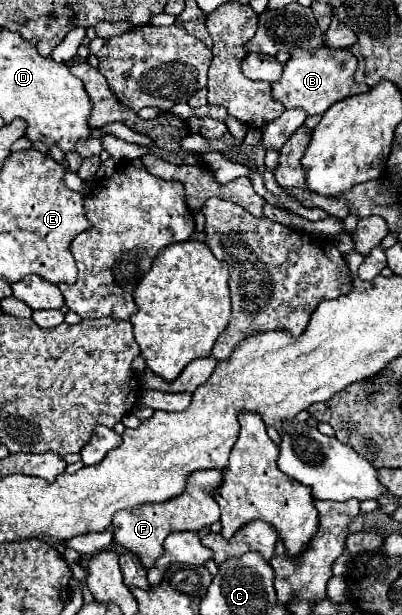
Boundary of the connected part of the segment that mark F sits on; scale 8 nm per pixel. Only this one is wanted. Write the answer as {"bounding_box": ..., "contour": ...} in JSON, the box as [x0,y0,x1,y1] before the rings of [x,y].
{"bounding_box":[112,469,222,569],"contour":[[[220,469],[196,471],[188,477],[186,491],[168,503],[148,503],[148,507],[132,507],[132,511],[118,511],[112,521],[114,543],[124,547],[126,551],[138,555],[142,565],[150,569],[154,561],[164,553],[164,539],[174,531],[200,531],[202,527],[210,527],[220,519],[220,509],[214,503],[214,491],[222,485]]]}

